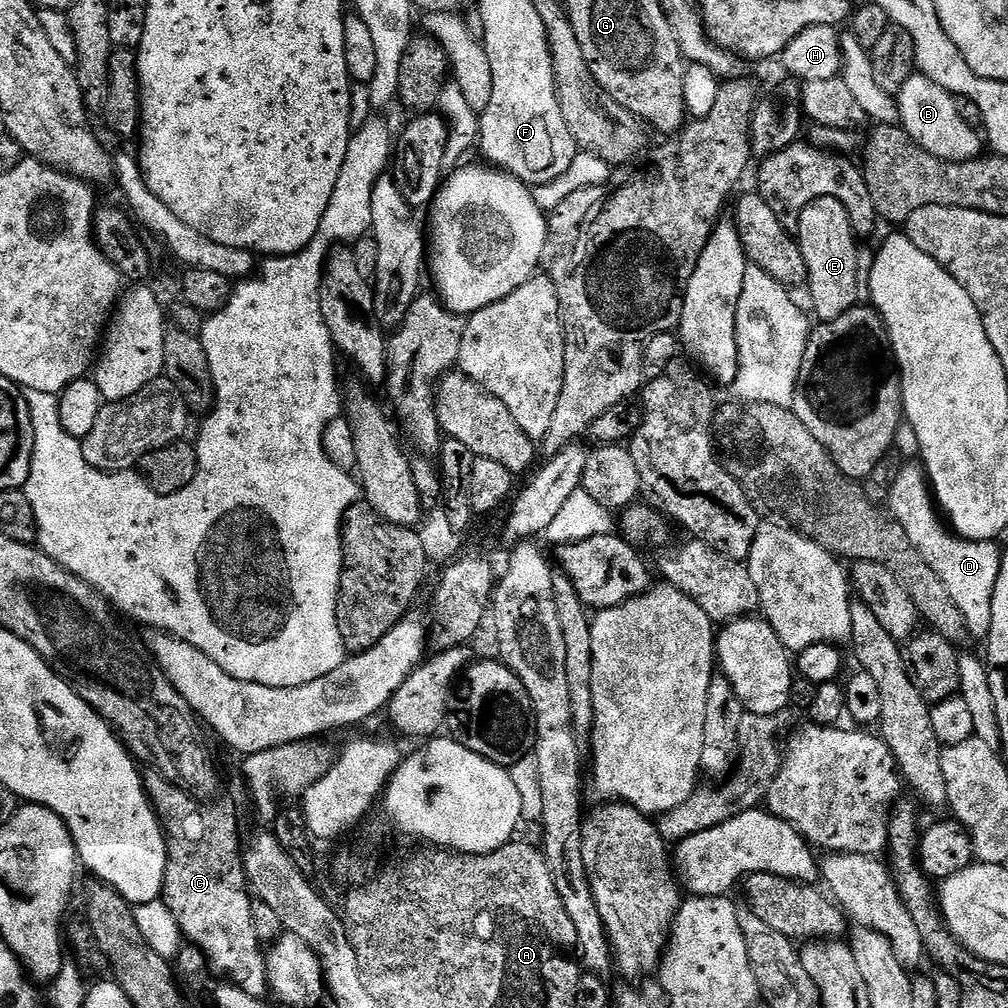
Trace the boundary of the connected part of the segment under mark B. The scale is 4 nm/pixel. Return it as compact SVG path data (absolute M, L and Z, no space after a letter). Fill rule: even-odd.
M919 74L909 76L908 80L900 87L898 103L900 106L899 123L908 139L913 140L918 146L922 146L922 150L950 162L975 160L981 155L981 133L979 131L976 133L968 125L971 123L966 117L958 114L956 97L930 78Z

